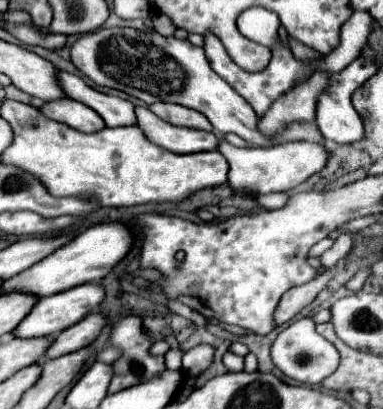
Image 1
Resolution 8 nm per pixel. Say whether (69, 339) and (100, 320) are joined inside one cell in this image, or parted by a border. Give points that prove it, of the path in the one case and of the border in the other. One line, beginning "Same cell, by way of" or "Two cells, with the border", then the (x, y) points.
Same cell, by way of (85, 333)

